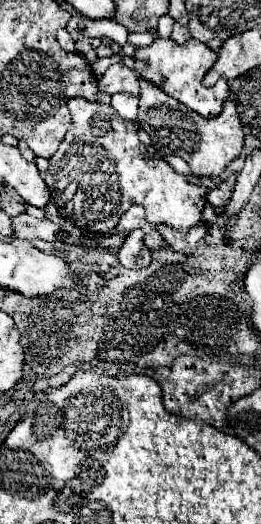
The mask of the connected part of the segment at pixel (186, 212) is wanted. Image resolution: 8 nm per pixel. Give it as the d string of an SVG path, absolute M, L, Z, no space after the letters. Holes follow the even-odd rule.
M85 97L69 99L67 107L71 111L71 127L61 141L59 151L49 159L49 169L47 169L47 187L51 191L51 201L55 203L61 217L91 233L113 231L121 215L131 205L143 205L147 211L147 221L151 225L165 223L177 229L179 233L187 233L191 227L195 227L201 221L207 189L203 185L187 181L187 177L177 173L167 161L151 155L151 151L141 143L133 121L121 119L111 105L91 103ZM59 183L67 183L67 187L59 191Z

